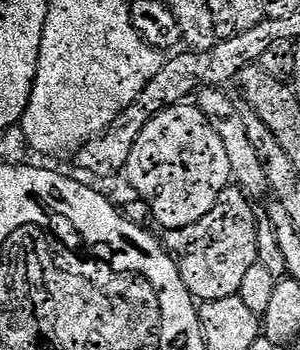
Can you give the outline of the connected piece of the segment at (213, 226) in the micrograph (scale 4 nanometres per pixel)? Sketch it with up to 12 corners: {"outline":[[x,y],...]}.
{"outline":[[230,187],[202,218],[211,250],[179,257],[202,303],[238,295],[260,259],[246,193]]}

